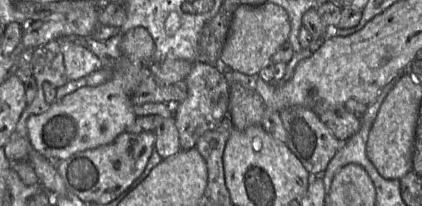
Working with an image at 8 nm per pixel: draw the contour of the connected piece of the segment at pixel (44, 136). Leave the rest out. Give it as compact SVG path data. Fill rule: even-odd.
M143 27L124 32L120 43L121 59L107 82L95 87L82 87L51 104L50 108L27 120L29 141L35 151L50 161L62 161L75 153L111 143L137 118L130 96L150 73L155 43Z

